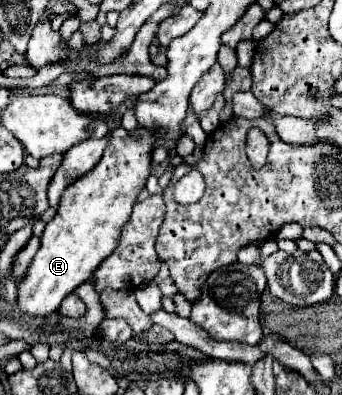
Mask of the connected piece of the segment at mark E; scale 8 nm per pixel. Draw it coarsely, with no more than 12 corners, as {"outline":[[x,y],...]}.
{"outline":[[112,129],[64,189],[18,283],[56,313],[116,249],[150,177],[156,133]]}

